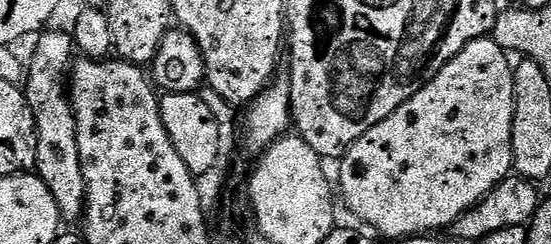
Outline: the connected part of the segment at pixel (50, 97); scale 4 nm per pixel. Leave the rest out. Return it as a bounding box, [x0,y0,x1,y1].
[25,29,87,224]

